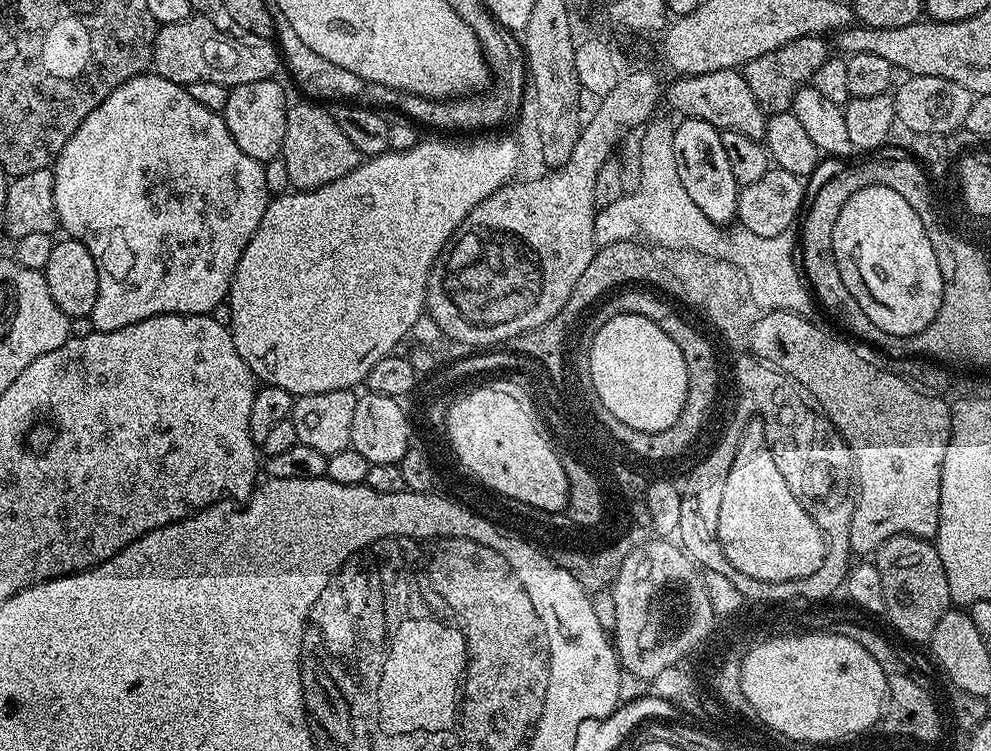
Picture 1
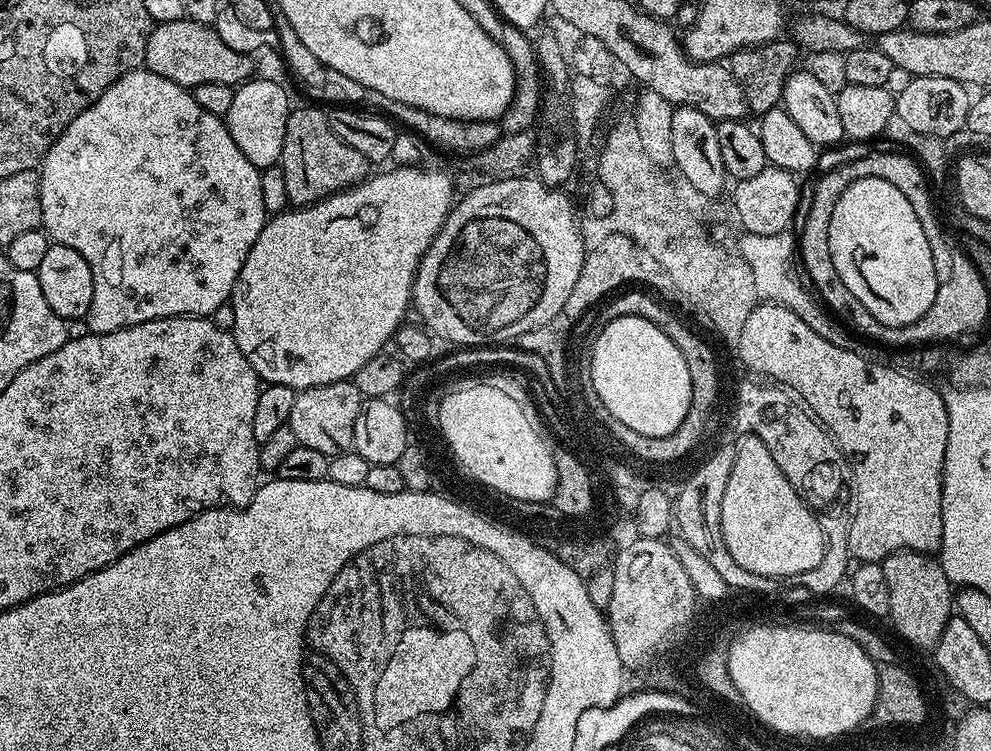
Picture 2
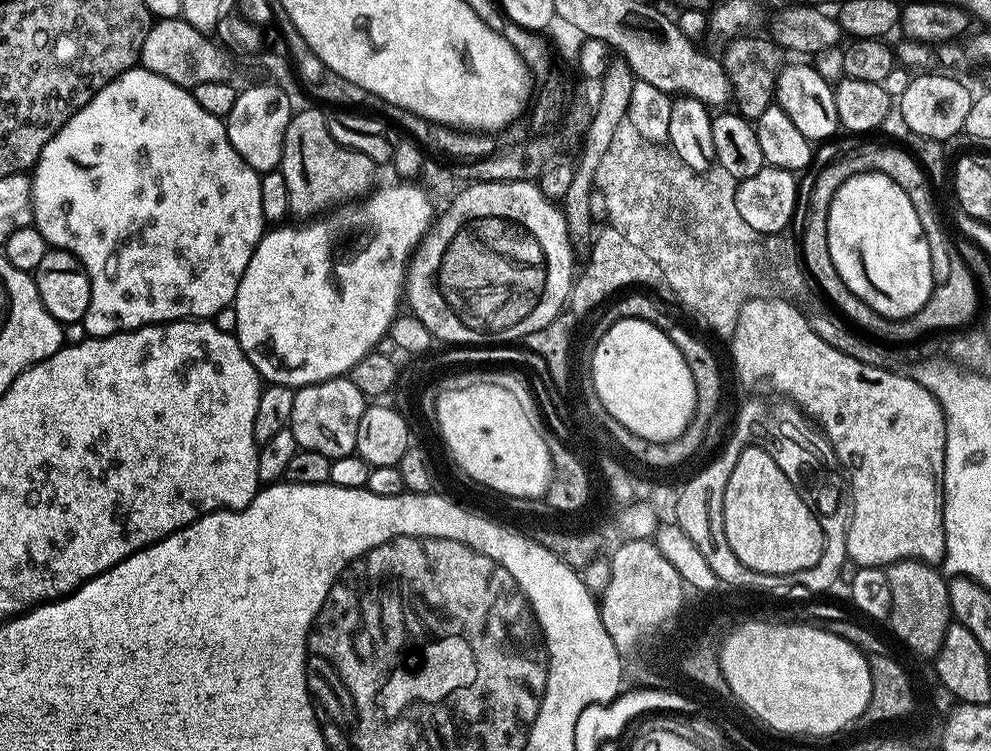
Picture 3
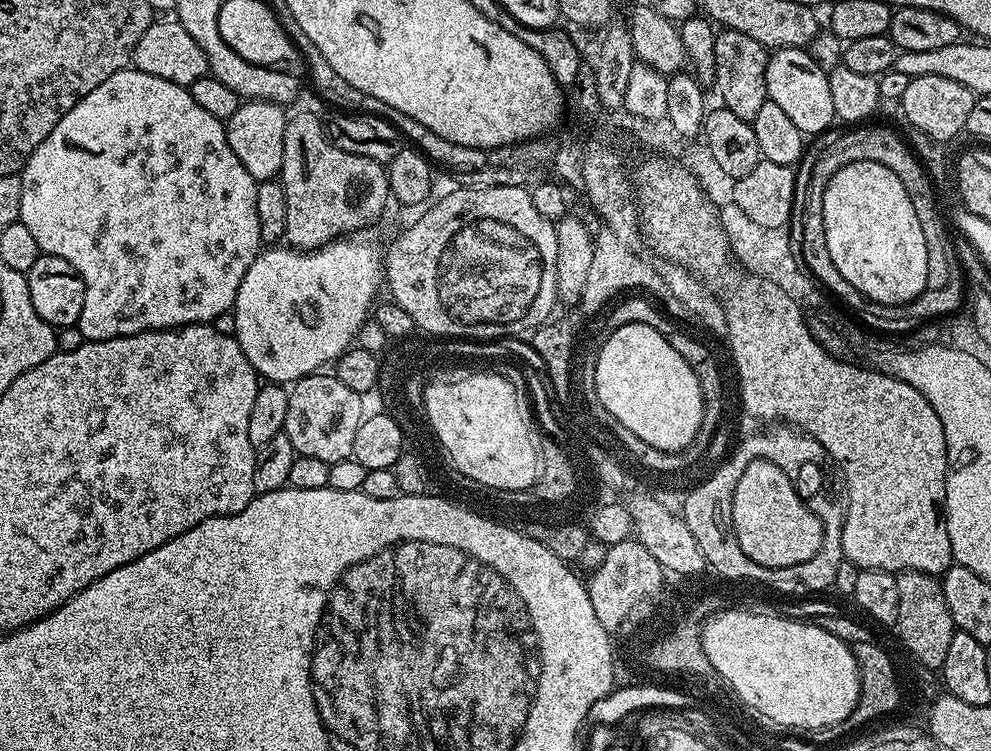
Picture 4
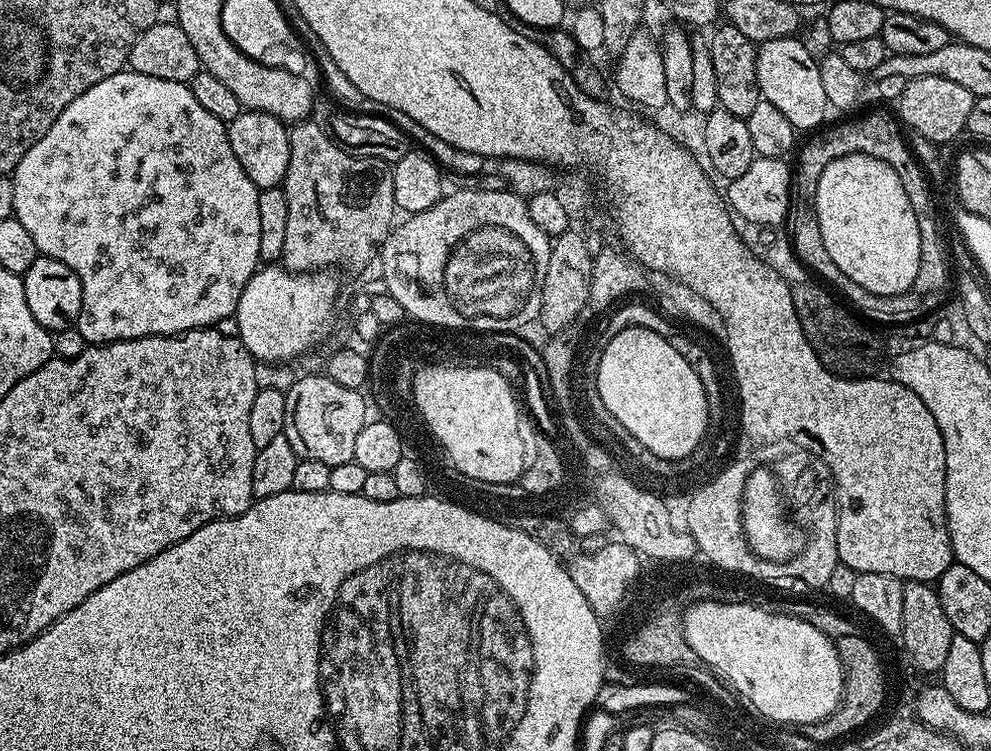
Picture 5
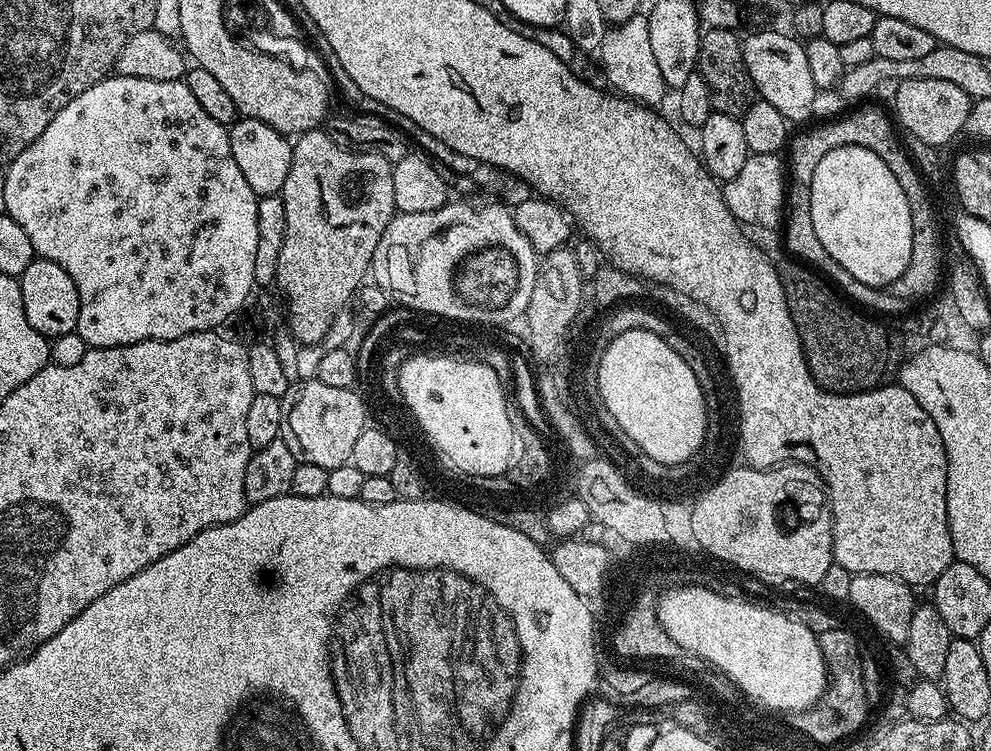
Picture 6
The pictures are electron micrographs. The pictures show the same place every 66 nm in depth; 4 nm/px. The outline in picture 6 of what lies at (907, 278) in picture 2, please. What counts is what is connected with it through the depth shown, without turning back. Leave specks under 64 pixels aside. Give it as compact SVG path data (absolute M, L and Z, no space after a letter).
M838 146L838 150L830 150L830 154L818 162L808 193L814 234L818 234L818 242L826 246L826 254L830 254L846 274L862 282L865 289L884 290L895 284L910 266L914 226L910 218L910 202L902 186L898 186L898 178L894 178L890 166L886 166L874 150L866 150L866 146Z

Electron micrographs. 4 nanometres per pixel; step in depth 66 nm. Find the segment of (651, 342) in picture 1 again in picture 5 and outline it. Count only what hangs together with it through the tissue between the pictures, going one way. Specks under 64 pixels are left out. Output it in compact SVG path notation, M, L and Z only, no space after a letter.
M646 329L622 330L604 347L597 377L618 422L659 458L685 459L706 440L708 406L702 382L666 338Z

